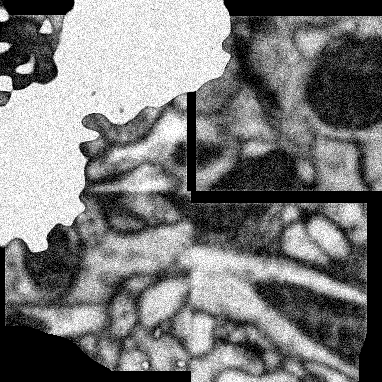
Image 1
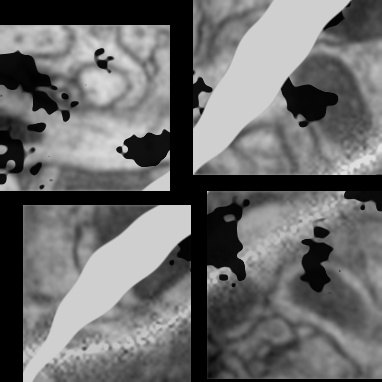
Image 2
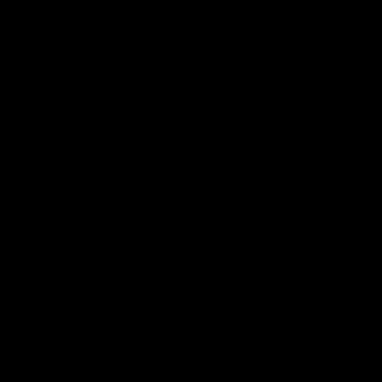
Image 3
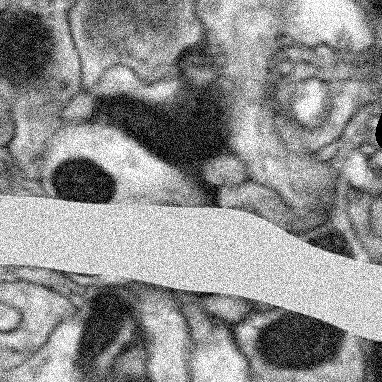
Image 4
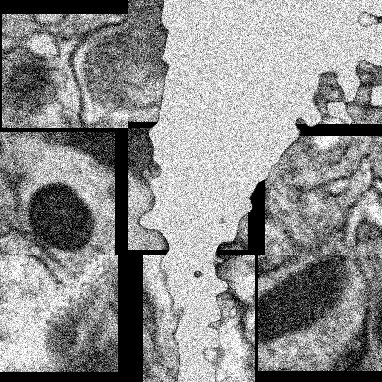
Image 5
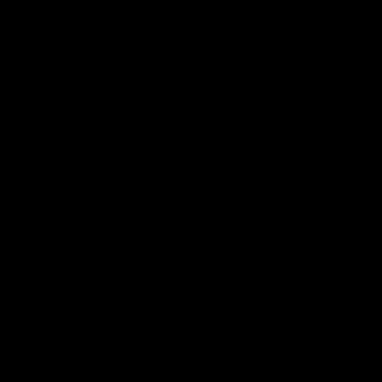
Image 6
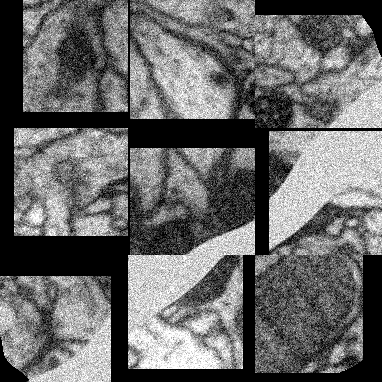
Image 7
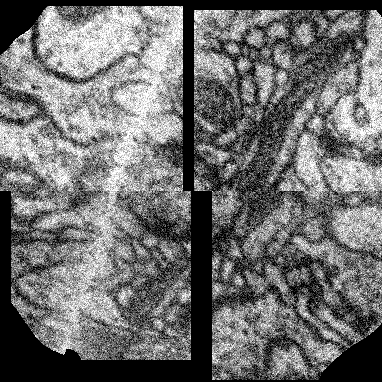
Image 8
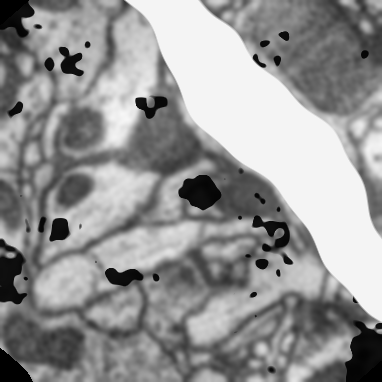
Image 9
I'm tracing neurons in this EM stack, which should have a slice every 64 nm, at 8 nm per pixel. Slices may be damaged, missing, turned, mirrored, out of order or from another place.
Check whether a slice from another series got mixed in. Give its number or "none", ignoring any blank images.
8

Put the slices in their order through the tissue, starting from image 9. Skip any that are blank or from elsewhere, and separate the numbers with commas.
9, 7, 5, 4, 2, 1

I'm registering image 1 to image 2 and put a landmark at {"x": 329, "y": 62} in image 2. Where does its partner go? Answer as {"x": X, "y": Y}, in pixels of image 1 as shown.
{"x": 43, "y": 286}

